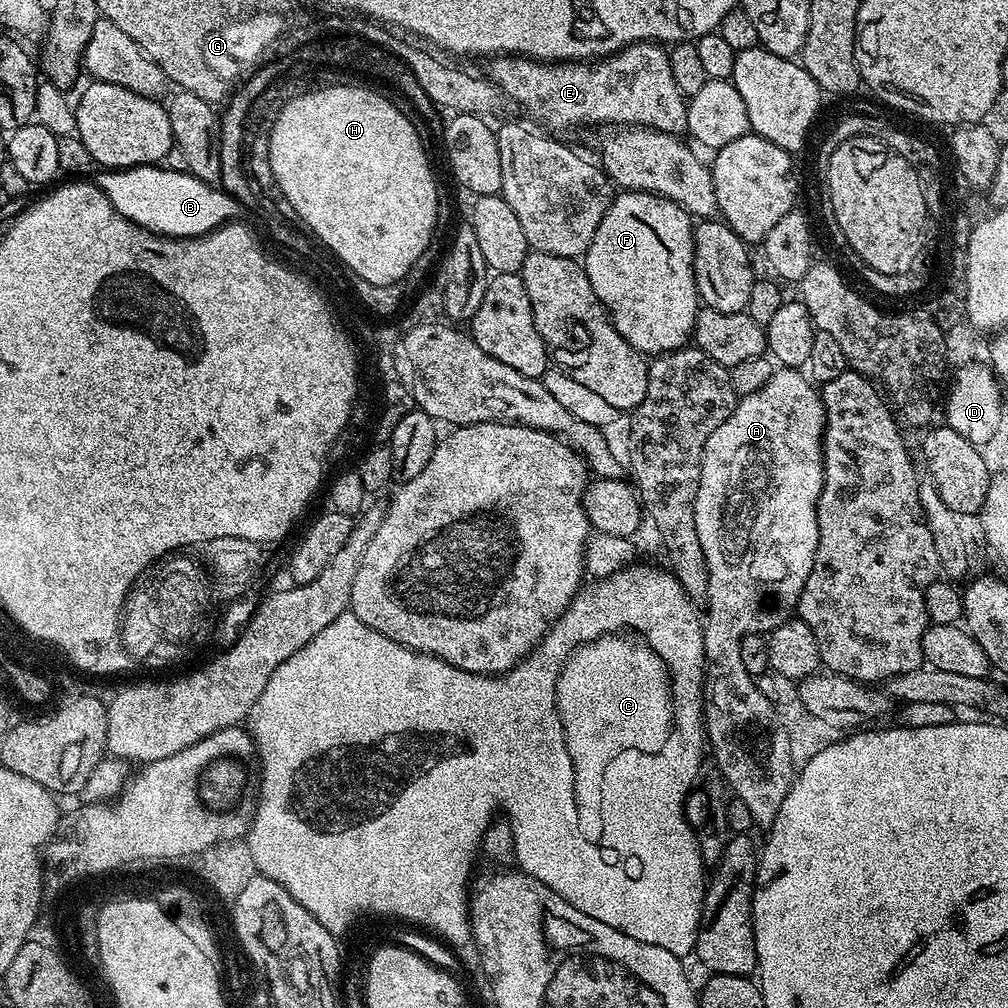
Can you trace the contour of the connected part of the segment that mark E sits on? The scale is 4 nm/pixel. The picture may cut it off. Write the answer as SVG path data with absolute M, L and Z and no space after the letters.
M650 40L627 44L621 52L613 52L611 56L591 62L549 62L533 60L531 56L497 54L487 61L486 76L504 92L512 104L516 103L526 115L533 116L537 125L545 124L540 126L556 134L564 134L560 132L567 128L580 128L583 124L600 124L636 125L679 137L688 130L688 100L682 90L678 90L678 82L674 82L674 70L670 70L668 54L667 47Z

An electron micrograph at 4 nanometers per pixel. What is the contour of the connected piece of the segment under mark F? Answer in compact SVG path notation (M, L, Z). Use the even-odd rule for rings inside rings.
M624 190L613 199L612 204L602 218L602 222L598 222L598 234L594 234L594 242L590 242L588 251L582 257L584 273L590 278L590 286L594 286L594 294L598 294L598 298L604 304L604 310L607 312L608 317L612 319L612 325L616 327L618 334L622 334L622 338L626 338L626 342L630 342L630 346L634 346L649 357L655 358L661 352L672 352L675 348L685 347L689 343L696 327L698 293L696 291L696 275L692 265L694 262L693 231L693 217L689 215L682 205L654 193Z

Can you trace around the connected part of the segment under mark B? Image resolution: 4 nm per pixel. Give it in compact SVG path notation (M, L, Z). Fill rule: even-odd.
M140 165L136 168L101 171L95 184L123 217L141 228L165 236L198 236L229 223L244 210L240 201L224 189L206 184L191 173L170 171L163 166Z

